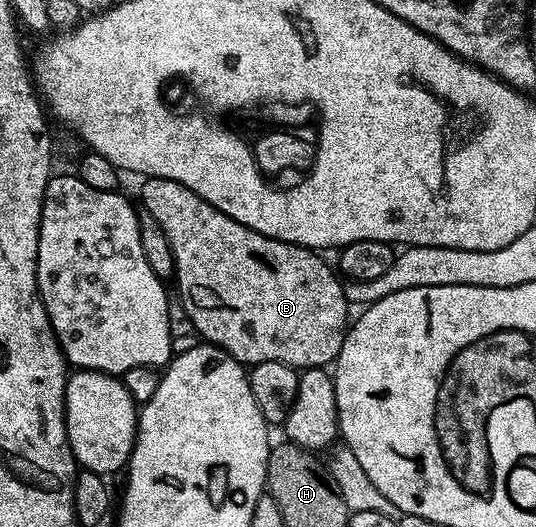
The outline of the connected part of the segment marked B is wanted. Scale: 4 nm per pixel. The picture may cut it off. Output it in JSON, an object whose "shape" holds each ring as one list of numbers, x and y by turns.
{"shape":[[144,178,141,183,139,205,150,211,166,234,173,252,174,283,180,289,180,302,205,343,222,347,249,367,259,362,281,362,293,368,324,368,335,363,350,322,350,303,344,294,345,283,333,267,332,271,320,262,317,251,254,232,254,228,238,224,238,220,218,212,218,208,174,180]]}

